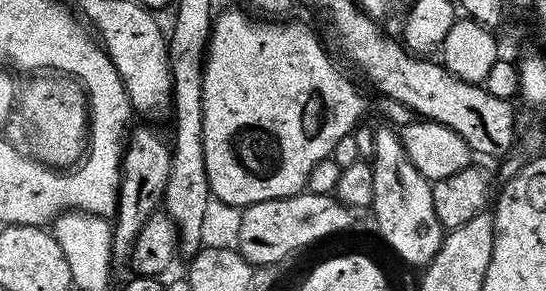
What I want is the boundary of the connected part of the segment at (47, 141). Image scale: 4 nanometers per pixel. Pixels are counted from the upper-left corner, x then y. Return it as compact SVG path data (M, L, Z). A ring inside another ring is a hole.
M66 76L59 77L58 80L59 82L50 78L36 78L25 87L22 86L18 106L19 109L22 108L22 114L27 122L37 130L34 136L34 150L37 154L35 154L35 157L40 162L42 160L48 163L45 165L49 167L64 170L77 165L87 149L89 111L85 91L81 88L81 85Z

